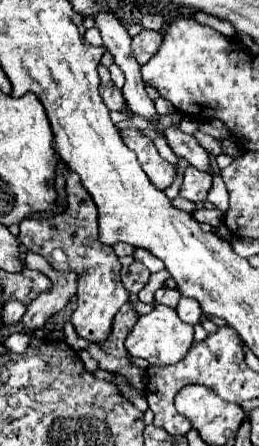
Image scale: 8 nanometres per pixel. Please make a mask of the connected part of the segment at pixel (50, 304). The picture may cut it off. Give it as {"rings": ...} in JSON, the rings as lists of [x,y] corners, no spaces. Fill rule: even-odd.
{"rings":[[[27,252],[25,260],[27,260],[27,266],[31,270],[39,270],[47,278],[51,278],[51,282],[53,282],[53,288],[49,288],[49,292],[41,292],[41,296],[37,296],[29,304],[29,308],[27,308],[27,312],[25,312],[23,320],[21,320],[25,324],[27,332],[35,332],[35,330],[41,330],[45,326],[49,316],[53,316],[55,312],[63,310],[71,302],[71,298],[77,292],[79,274],[53,270],[51,264],[39,254]]]}

